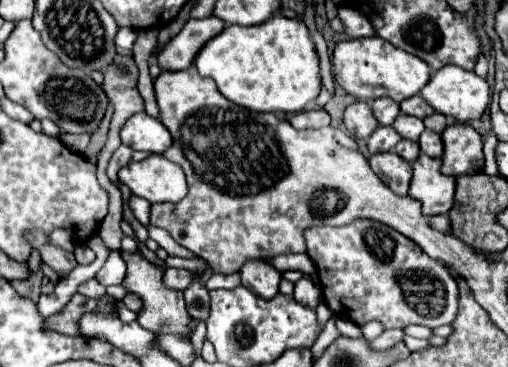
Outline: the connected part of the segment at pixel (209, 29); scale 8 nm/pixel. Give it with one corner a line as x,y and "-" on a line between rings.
216,16
210,18
190,18
186,22
186,26
182,28
182,32
178,36
174,36
168,46
160,52
158,56
158,66
160,68
168,68
168,70
184,70
188,68
194,58
198,56
200,48
212,40
216,34
220,34
224,30
224,22
216,20

